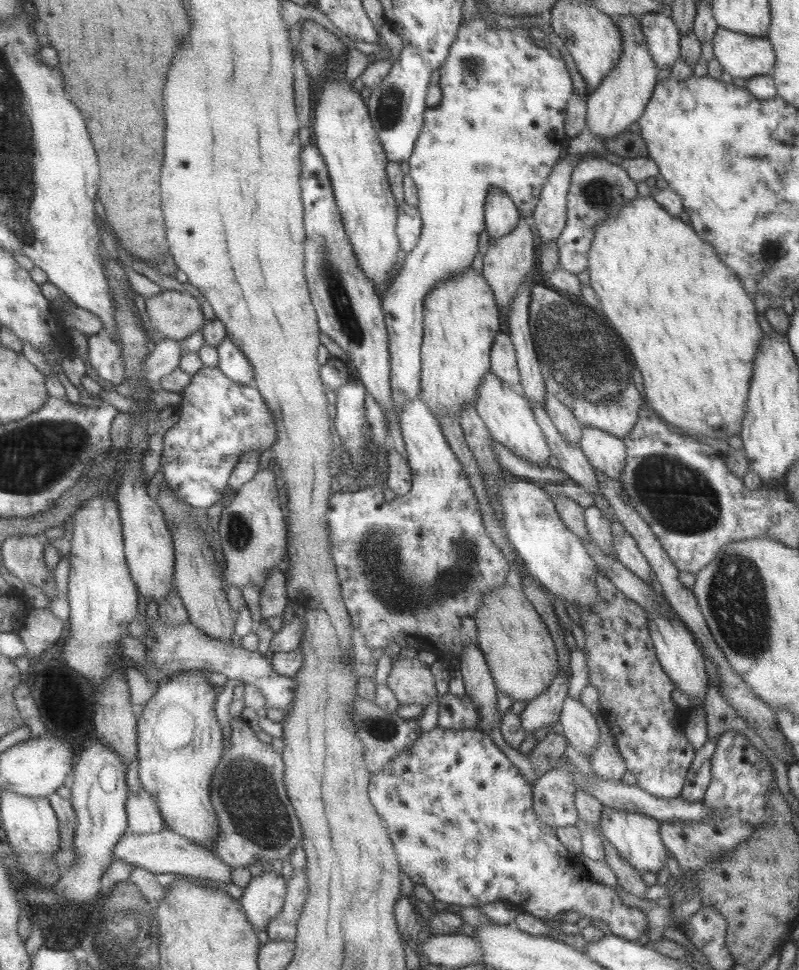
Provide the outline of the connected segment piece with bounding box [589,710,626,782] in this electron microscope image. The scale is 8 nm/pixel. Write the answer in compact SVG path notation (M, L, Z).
M600 710L595 715L595 720L599 727L599 738L596 748L589 756L591 768L594 774L603 780L622 782L626 766L618 753L609 725Z

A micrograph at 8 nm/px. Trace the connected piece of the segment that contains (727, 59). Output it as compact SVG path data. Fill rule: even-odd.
M718 27L710 40L715 60L731 78L769 75L775 60L766 36L747 36Z

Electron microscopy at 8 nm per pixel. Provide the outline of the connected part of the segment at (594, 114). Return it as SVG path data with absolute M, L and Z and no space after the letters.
M619 15L615 20L622 40L622 53L616 65L603 77L599 86L595 87L586 97L585 124L587 130L603 142L607 138L615 138L629 124L633 124L643 112L647 101L651 98L657 70L651 60L644 38L639 27L639 16Z

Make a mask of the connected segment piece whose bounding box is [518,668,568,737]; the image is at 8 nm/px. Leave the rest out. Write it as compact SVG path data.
M558 668L551 684L541 693L525 704L518 714L521 728L527 736L531 732L552 726L558 721L560 710L568 687L568 677Z

